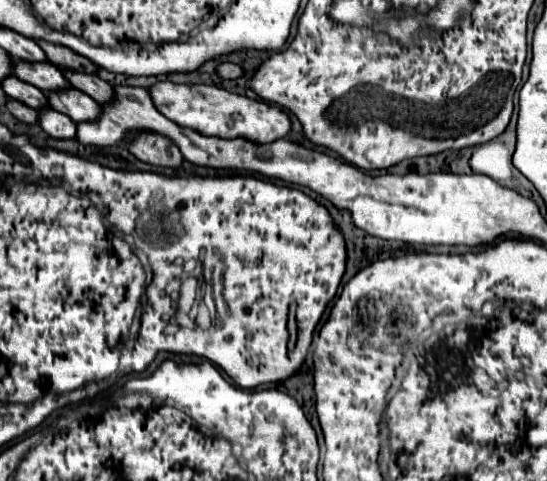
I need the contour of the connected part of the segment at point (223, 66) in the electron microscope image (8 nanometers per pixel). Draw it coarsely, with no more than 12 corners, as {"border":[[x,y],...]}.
{"border":[[218,63],[216,73],[224,79],[236,79],[242,69],[234,63]]}

